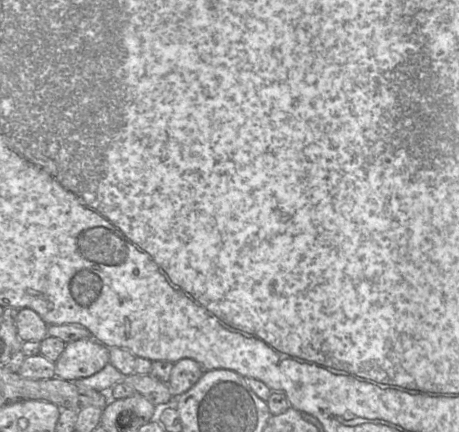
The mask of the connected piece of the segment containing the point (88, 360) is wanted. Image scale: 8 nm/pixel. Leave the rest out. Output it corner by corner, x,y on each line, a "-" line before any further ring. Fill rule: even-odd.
92,337
66,343
55,362
55,377
75,381
90,377
109,363
109,348

